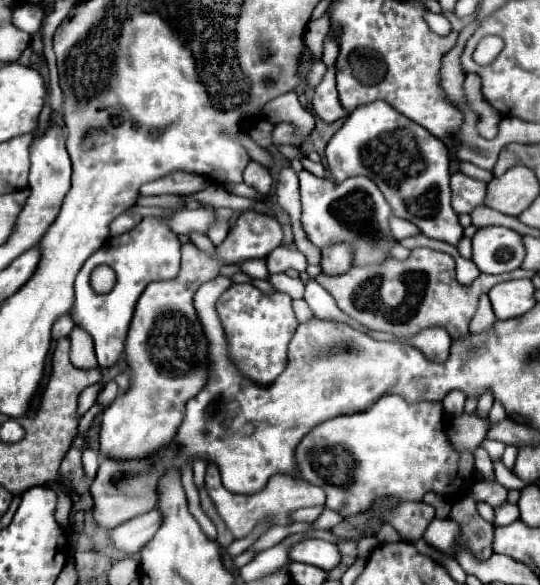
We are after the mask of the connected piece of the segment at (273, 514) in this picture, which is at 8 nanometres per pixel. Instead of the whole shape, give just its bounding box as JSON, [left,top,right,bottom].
[206,464,326,538]

